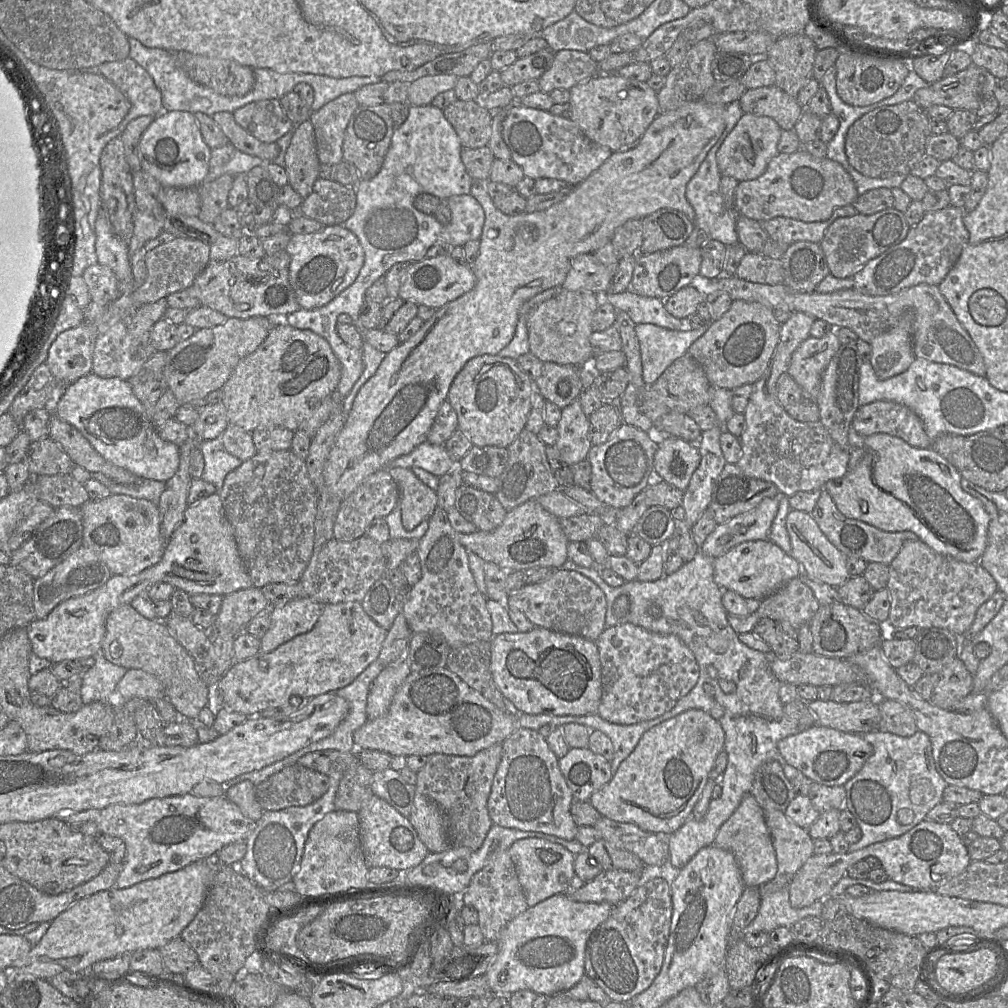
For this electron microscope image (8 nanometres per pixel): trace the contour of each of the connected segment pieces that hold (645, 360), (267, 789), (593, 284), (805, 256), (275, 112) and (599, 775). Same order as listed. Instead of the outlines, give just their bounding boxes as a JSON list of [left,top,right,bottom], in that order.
[[635,323,710,384],[256,763,329,811],[561,253,614,294],[781,241,830,293],[233,99,293,143],[558,747,612,801]]

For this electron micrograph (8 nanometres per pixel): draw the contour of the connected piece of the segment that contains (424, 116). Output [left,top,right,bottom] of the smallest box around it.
[284,105,485,398]

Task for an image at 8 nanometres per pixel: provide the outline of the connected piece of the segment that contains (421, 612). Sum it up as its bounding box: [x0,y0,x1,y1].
[402,506,492,649]

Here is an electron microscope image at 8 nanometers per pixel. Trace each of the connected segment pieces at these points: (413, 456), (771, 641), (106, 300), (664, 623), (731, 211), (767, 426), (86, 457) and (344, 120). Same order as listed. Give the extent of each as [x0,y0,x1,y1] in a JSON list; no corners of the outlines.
[[389,440,459,477],[751,618,798,660],[81,263,119,305],[560,550,730,655],[685,100,744,246],[736,312,850,497],[49,406,144,485],[312,93,359,165]]

